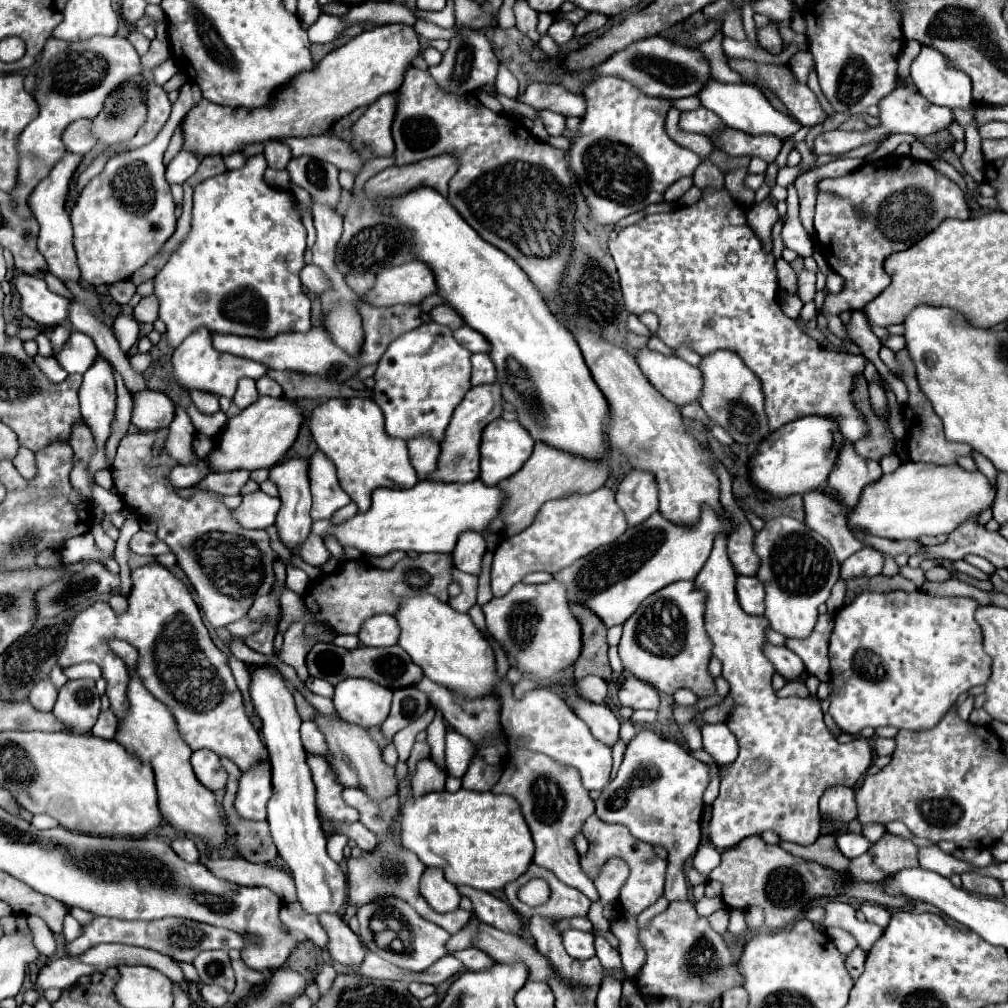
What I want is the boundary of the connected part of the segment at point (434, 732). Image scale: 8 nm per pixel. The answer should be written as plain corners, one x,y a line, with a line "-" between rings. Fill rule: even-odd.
436,709
435,720
427,728
427,744
431,746
431,758
445,768
445,735
446,724
439,710

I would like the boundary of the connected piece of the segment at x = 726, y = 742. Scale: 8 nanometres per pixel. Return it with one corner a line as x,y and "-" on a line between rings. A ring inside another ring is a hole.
705,724
701,728
701,734
703,750
715,760
715,764
723,766
737,758
737,740
725,724

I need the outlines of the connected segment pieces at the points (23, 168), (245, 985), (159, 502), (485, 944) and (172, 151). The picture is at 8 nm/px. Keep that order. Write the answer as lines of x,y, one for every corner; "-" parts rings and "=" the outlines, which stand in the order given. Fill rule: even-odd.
93,36
87,42
65,42
59,38
49,38
35,80
33,98
39,106
39,114
25,126
25,130
17,138
19,152
19,168
17,168
17,184
9,192
11,202
15,206
15,214
21,218
31,218
29,196
35,186
49,176
53,166
63,160
69,152
61,140
65,128
79,118
93,118
99,114
105,96
117,88
121,82
141,74
139,54
127,38
121,36
=
233,960
233,970
237,976
237,986
233,992
233,998
239,1002
243,1000
255,986
261,986
265,982
265,976
253,968
249,968
243,960
=
161,428
157,432
125,434
117,448
117,456
111,466
111,474
113,474
115,486
117,486
123,502
127,506
131,506
137,516
153,518
157,522
157,538
169,546
169,550
177,558
177,564
187,574
191,586
195,588
195,592
199,592
199,606
205,612
207,620
211,622
213,628
223,628
231,622
237,622
239,618
243,618
247,614
247,610
251,608
255,596
267,594
269,586
273,586
273,580
275,580
273,560
277,558
277,554
271,550
269,536
265,530
247,530
231,518
229,508
221,502
223,500
221,494
217,494
213,490
195,490
195,494
191,498
181,498
177,494
177,488
169,482
169,474
179,462
175,458
171,458
165,450
167,434
169,434
167,428
=
479,922
479,930
473,938
473,946
483,950
495,962
525,962
529,966
529,978
545,982
551,976
549,962
531,948
521,936
501,932
485,922
=
181,124
175,128
175,134
173,134
173,138
171,138
171,144
169,144
167,152
165,152
165,164
169,164
169,160
171,160
179,150
183,150
183,130
181,130

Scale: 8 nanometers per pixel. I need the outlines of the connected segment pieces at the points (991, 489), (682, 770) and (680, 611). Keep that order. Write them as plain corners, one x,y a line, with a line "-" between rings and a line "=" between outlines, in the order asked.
903,462
897,472
885,474
877,484
865,488
859,504
849,516
849,524
889,540
919,538
923,534
949,534
959,524
991,508
995,496
997,488
981,472
967,472
957,464
939,466
925,462
=
643,728
627,746
617,776
595,800
595,814
599,820
605,820
607,824
623,824
637,840
667,848
669,868
665,880
665,898
669,902
687,900
689,896
683,862
697,852
701,842
699,822
707,784
707,764
695,760
679,744
661,738
649,728
=
681,580
661,588
643,600
623,626
619,656
627,672
655,686
659,692
673,694
677,688
689,688
699,698
715,692
713,678
707,672
711,660
711,640
703,628
703,600
707,594
693,580

